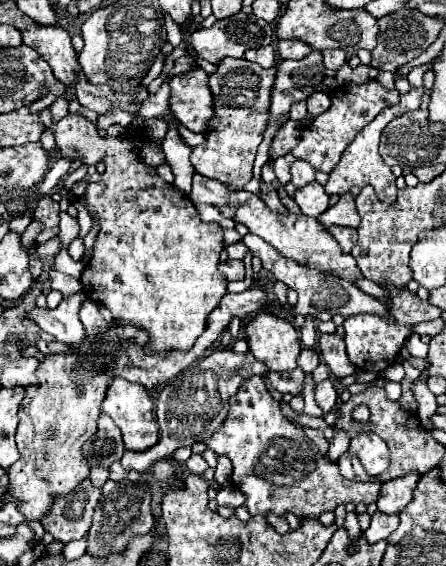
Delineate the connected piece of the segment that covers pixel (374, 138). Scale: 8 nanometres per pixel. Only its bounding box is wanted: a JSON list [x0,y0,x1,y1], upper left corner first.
[324,85,426,203]

